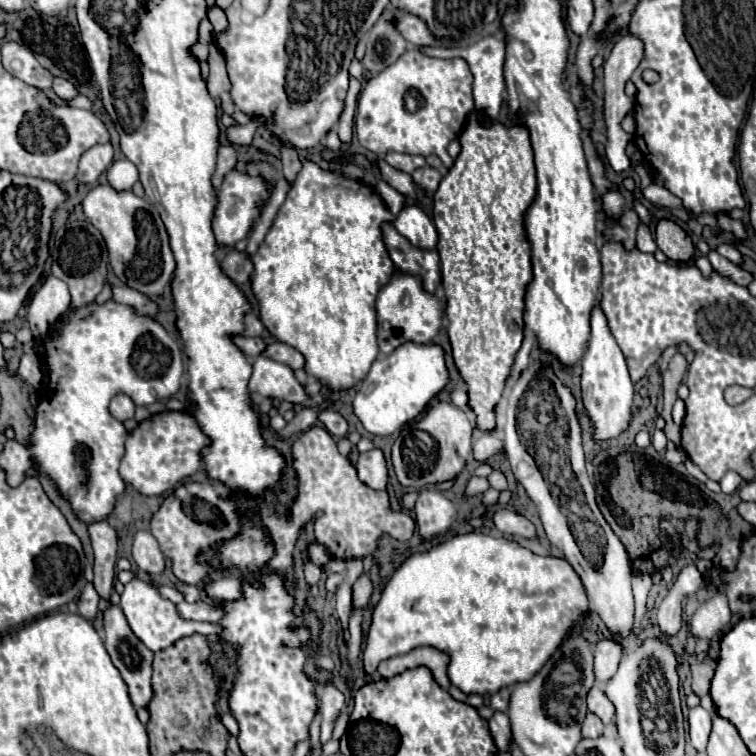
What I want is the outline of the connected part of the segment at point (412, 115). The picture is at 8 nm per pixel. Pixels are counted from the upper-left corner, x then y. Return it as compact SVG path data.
M411 47L395 63L379 71L379 75L373 75L367 81L365 89L361 91L355 115L357 139L365 149L377 153L379 157L385 157L387 151L399 151L423 157L435 153L443 161L443 165L451 169L453 159L447 153L447 145L461 135L471 111L473 111L471 69L467 67L467 63L463 63L463 59L429 57L419 47Z

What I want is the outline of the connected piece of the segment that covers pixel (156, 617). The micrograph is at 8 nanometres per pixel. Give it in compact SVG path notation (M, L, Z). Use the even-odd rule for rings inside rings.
M133 579L125 585L125 591L121 593L121 603L119 607L123 609L127 623L131 627L131 631L135 633L135 637L153 653L171 647L175 641L179 641L181 637L193 635L193 633L201 633L201 635L209 635L209 633L219 633L221 627L215 623L199 623L199 621L185 621L177 615L177 609L171 601L163 599L157 591L155 585L141 581L141 579Z

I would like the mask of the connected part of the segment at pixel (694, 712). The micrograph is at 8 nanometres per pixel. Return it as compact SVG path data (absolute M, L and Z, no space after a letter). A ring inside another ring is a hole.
M701 705L689 709L689 735L691 735L691 745L697 751L705 751L707 739L711 733L711 713L705 711Z

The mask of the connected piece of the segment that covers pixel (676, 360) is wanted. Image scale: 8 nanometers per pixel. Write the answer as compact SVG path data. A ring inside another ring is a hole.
M675 353L673 359L669 361L669 367L667 371L663 373L663 391L665 391L665 407L663 407L663 417L667 419L667 427L665 427L665 433L669 437L669 441L679 441L679 435L677 431L669 431L669 429L675 429L673 421L671 421L671 405L677 401L677 387L679 383L683 381L683 375L687 371L687 359L683 353Z

